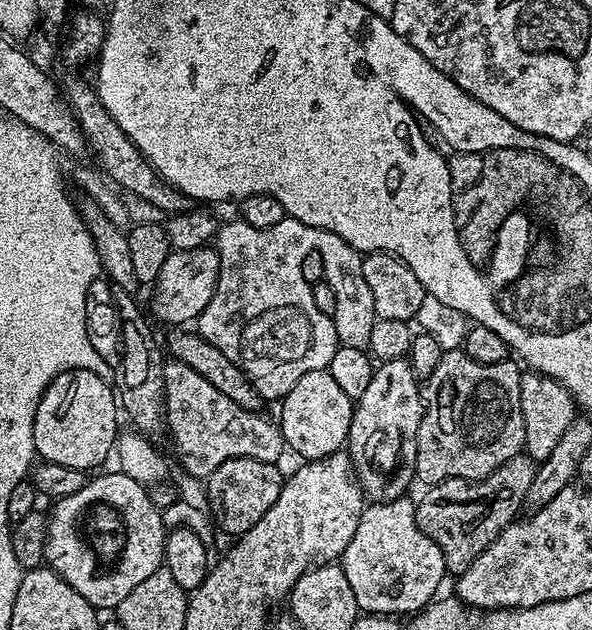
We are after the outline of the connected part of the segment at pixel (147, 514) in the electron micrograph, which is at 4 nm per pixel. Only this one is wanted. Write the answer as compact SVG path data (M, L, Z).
M121 472L102 474L99 478L91 477L72 496L64 496L53 503L48 510L46 519L46 543L43 545L43 559L45 565L55 570L62 579L88 604L92 604L99 611L113 611L136 588L152 576L164 565L164 544L168 529L162 522L162 510L154 507L152 499L146 495L147 487L141 482L132 480L132 476Z

